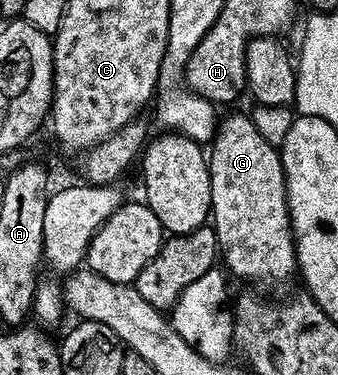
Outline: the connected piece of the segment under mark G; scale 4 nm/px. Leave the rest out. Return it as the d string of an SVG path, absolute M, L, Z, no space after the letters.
M230 114L221 119L218 129L215 130L212 141L208 146L208 161L210 164L210 183L212 184L212 204L210 212L212 215L212 225L216 236L218 237L218 248L220 251L221 261L226 261L225 269L235 274L238 278L247 278L250 282L286 282L290 277L296 274L296 259L294 256L294 233L290 227L290 209L286 199L286 173L282 167L282 155L279 147L268 144L264 136L256 128L253 117L247 114Z

